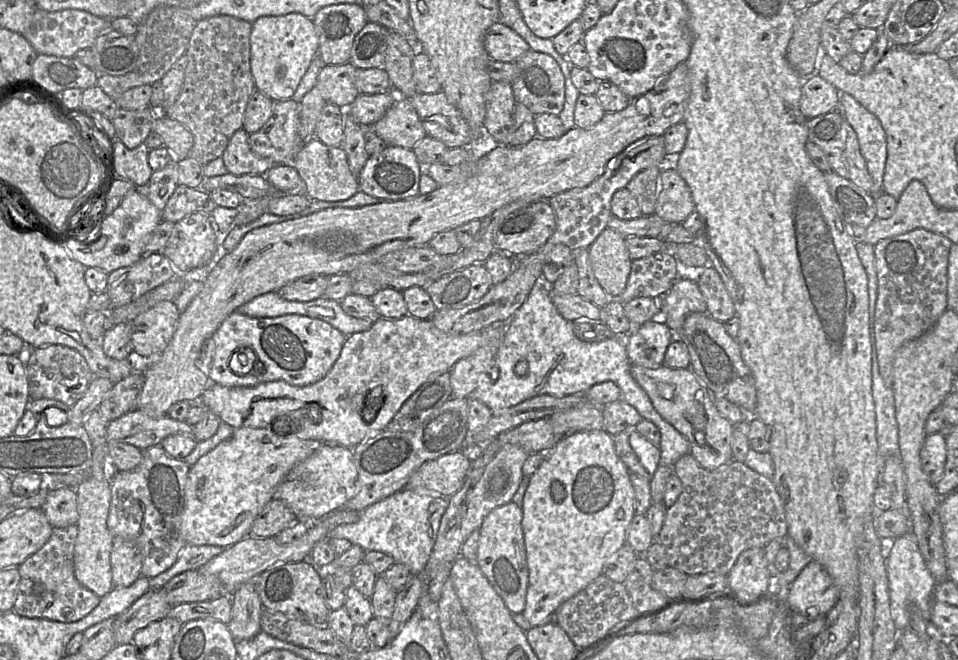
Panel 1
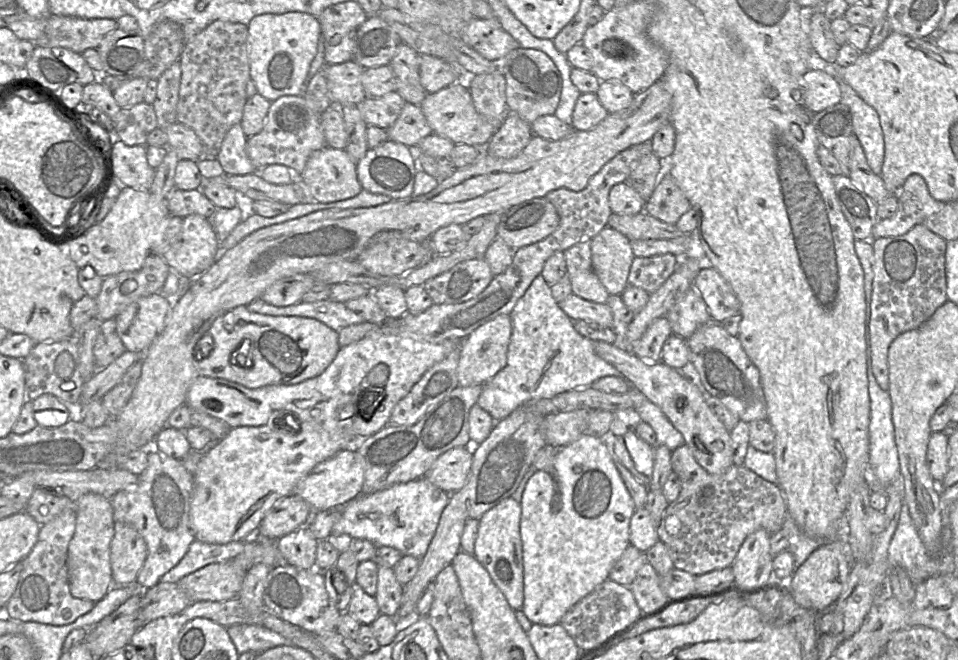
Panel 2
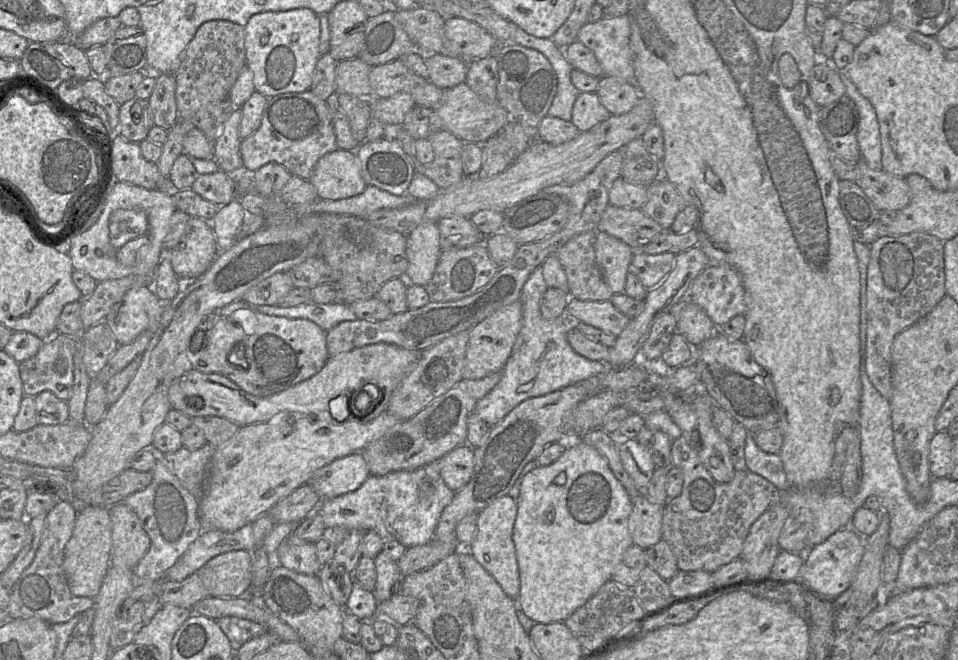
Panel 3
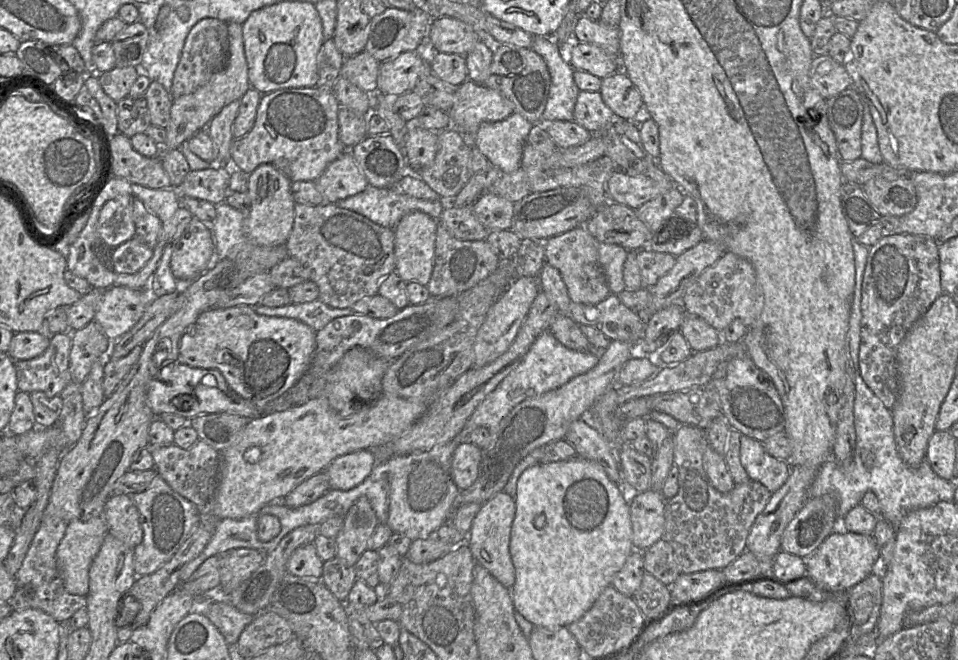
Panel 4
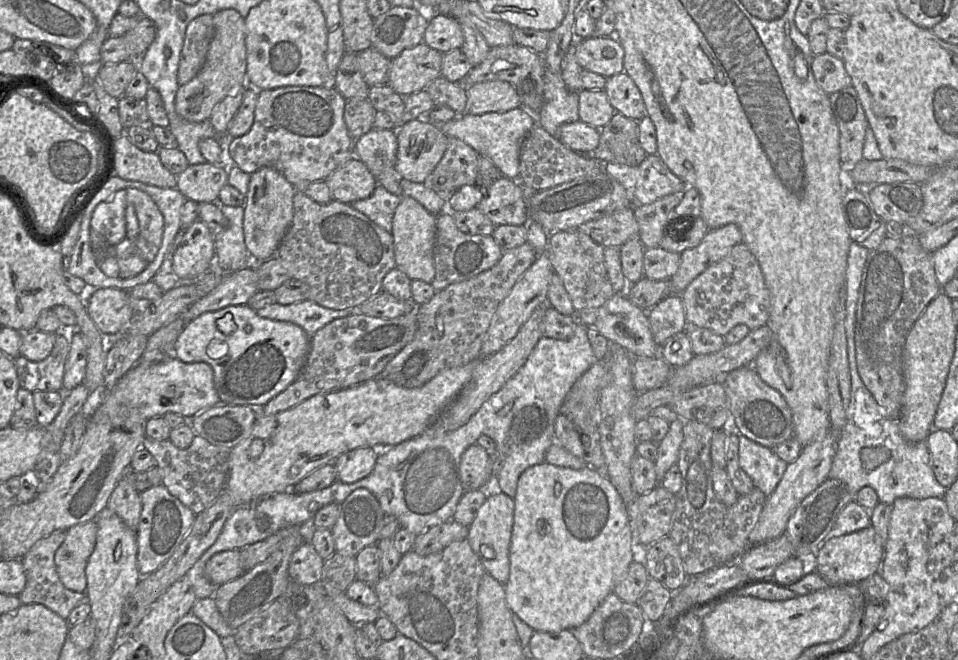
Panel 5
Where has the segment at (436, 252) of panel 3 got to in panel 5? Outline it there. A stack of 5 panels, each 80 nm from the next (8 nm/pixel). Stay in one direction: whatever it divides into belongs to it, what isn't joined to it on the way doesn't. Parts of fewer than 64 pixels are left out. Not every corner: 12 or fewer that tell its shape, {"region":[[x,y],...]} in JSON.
{"region":[[413,198],[395,209],[396,266],[431,284],[436,216]]}

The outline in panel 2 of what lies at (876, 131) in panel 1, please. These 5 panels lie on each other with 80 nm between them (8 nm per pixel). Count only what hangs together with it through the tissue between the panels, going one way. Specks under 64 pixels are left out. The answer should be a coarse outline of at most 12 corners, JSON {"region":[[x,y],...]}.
{"region":[[842,79],[841,102],[852,116],[871,170],[882,174],[884,139],[879,116]]}

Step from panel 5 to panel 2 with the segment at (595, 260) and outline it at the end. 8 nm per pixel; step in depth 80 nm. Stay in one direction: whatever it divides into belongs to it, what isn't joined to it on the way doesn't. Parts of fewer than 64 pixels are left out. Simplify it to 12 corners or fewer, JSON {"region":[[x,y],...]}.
{"region":[[591,241],[564,251],[572,294],[606,304]]}

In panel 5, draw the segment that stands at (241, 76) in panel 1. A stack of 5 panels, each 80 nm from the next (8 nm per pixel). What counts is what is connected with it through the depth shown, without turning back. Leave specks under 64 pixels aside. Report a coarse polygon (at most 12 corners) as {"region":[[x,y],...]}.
{"region":[[211,14],[189,22],[179,85],[201,70],[214,33]]}

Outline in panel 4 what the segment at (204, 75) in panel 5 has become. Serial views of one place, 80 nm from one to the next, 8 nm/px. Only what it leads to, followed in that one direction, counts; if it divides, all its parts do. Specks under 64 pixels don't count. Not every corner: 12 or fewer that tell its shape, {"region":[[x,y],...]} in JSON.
{"region":[[242,25],[226,67],[173,100],[163,150],[179,149],[251,87]]}

